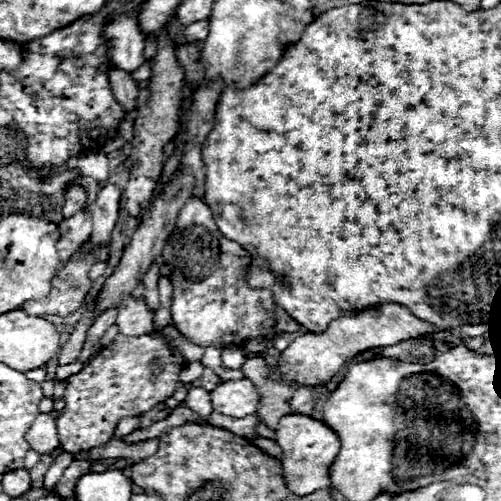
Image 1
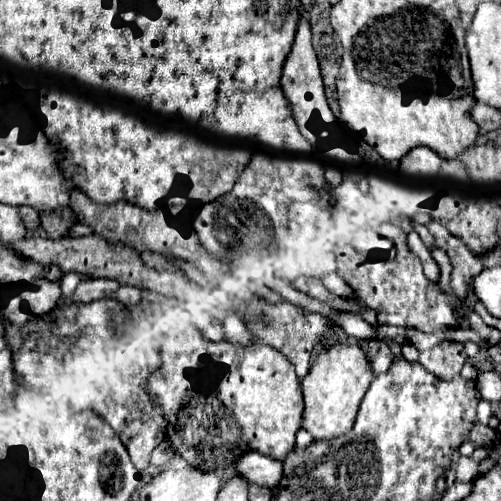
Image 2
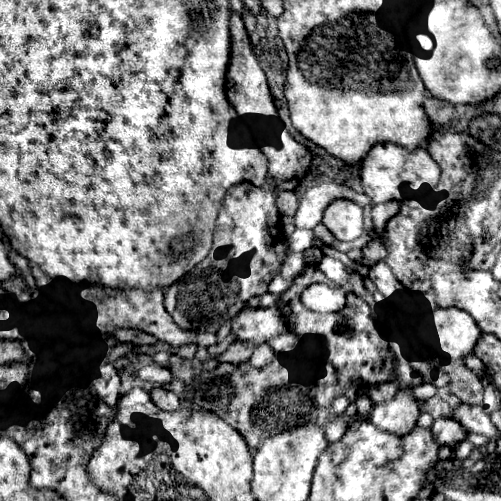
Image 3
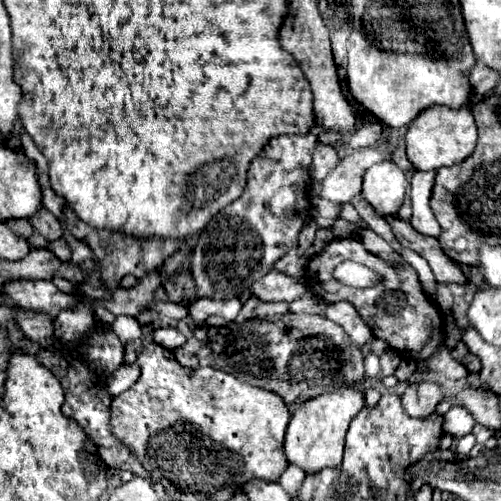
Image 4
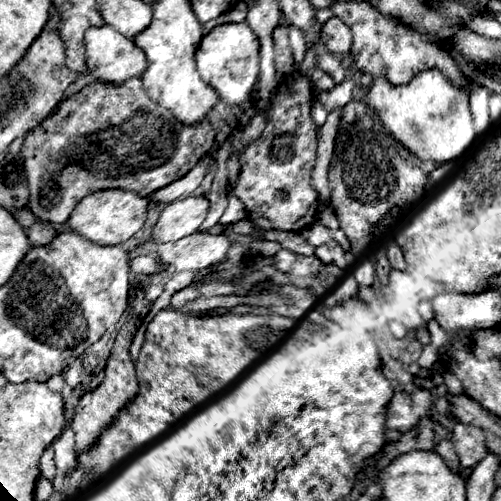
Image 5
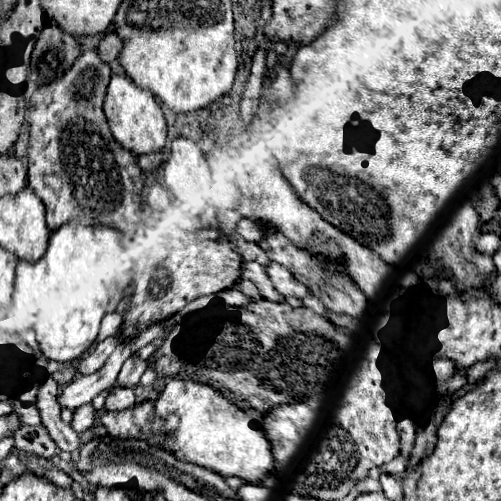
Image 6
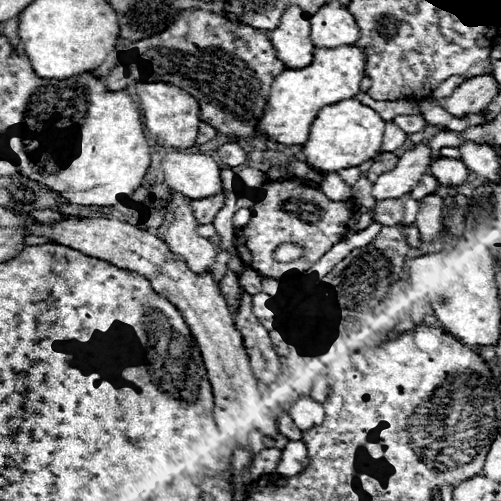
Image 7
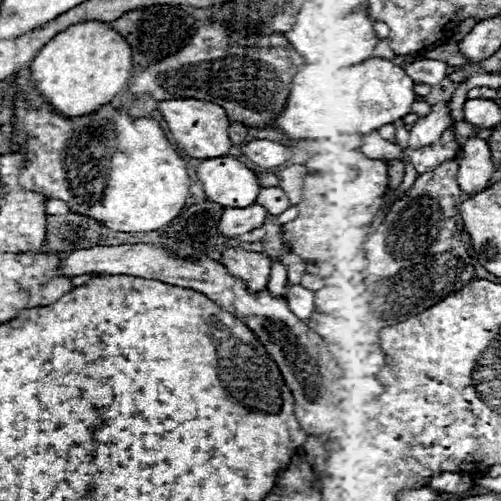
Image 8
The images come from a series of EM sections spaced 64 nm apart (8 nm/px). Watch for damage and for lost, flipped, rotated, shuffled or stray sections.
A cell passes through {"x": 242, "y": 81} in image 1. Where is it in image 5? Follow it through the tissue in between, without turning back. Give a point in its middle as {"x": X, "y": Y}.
{"x": 428, "y": 497}

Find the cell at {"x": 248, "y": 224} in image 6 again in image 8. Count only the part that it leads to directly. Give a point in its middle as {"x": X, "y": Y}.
{"x": 301, "y": 299}

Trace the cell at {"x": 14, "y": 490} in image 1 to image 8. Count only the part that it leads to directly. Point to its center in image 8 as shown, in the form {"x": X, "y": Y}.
{"x": 482, "y": 113}

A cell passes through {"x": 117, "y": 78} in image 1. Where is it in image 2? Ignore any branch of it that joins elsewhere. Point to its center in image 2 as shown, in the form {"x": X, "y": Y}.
{"x": 93, "y": 289}

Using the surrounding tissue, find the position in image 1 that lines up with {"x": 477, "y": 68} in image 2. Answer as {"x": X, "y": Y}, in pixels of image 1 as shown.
{"x": 425, "y": 488}

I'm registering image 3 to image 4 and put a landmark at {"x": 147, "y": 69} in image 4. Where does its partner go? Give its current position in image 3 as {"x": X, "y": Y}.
{"x": 101, "y": 127}

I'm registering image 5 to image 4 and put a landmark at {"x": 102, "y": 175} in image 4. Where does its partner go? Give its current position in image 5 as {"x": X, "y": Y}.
{"x": 342, "y": 404}

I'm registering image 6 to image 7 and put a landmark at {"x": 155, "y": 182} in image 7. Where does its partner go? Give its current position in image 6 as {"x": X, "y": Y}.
{"x": 201, "y": 129}

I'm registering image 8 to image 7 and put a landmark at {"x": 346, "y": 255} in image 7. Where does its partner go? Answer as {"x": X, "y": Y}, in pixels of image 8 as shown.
{"x": 395, "y": 209}

